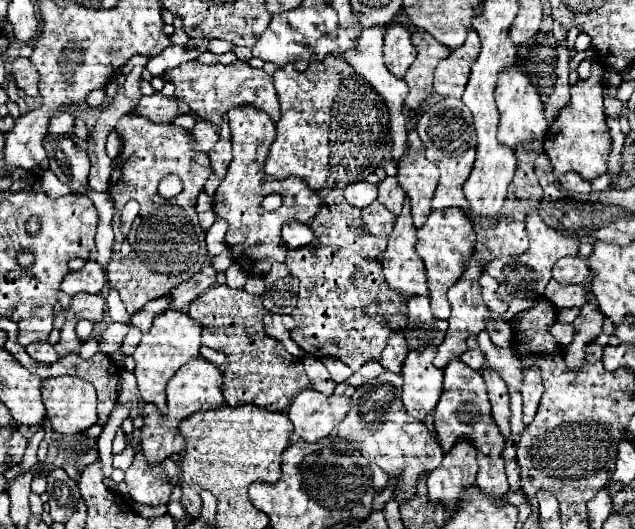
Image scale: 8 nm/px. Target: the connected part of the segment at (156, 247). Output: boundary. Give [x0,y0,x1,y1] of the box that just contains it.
[107,113,211,313]

